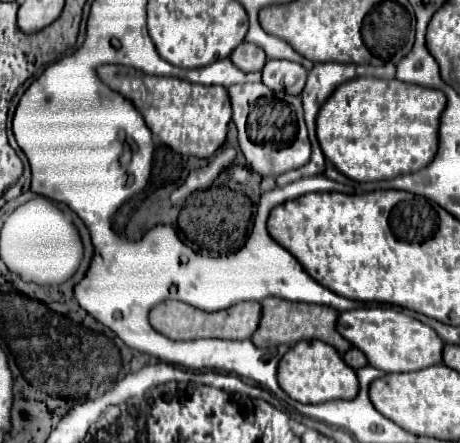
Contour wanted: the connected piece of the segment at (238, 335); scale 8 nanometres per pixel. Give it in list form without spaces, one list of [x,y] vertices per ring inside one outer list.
[[[161,302],[149,314],[151,326],[171,340],[197,340],[197,338],[227,338],[227,340],[247,340],[253,336],[261,322],[259,302],[241,302],[219,312],[205,312],[193,308],[185,302]]]

